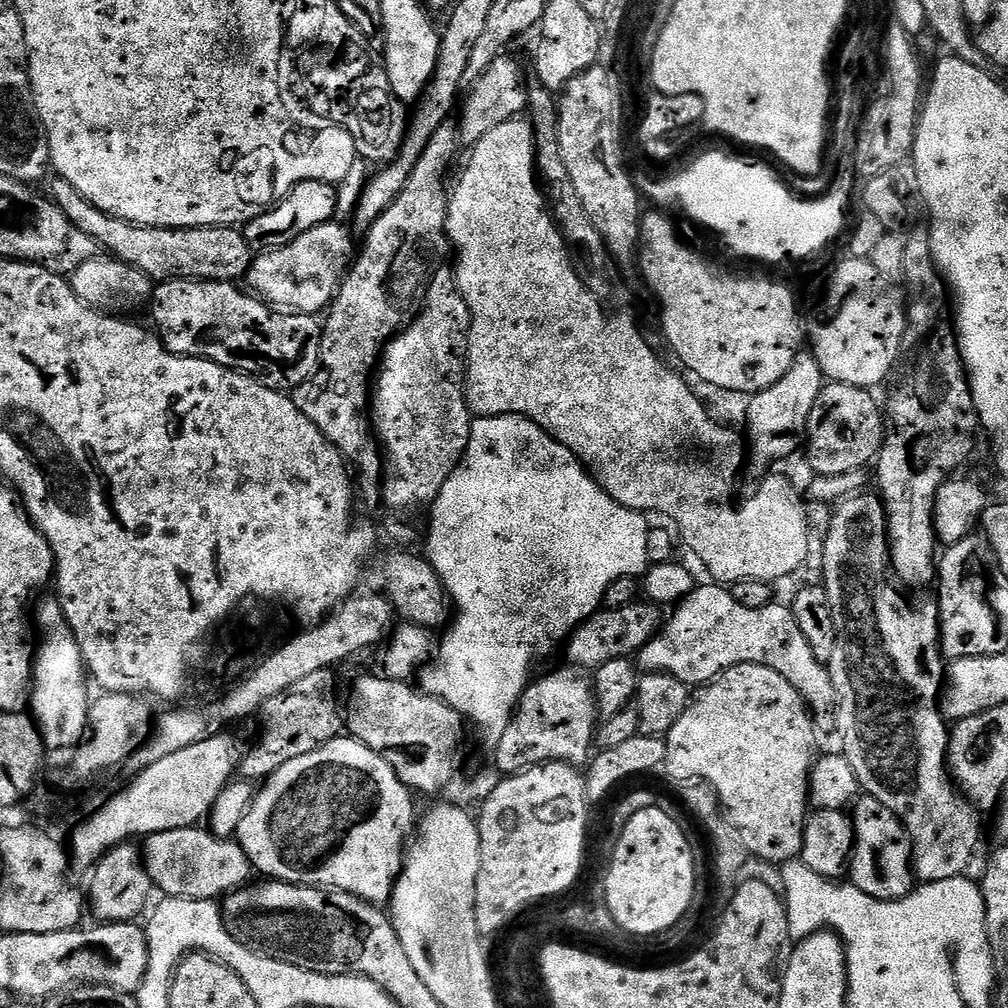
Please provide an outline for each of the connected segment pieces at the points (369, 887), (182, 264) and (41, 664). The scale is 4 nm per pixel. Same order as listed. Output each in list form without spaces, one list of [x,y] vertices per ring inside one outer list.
[[[341,734],[335,736],[330,742],[326,742],[326,746],[322,746],[310,754],[302,754],[302,758],[293,758],[291,762],[286,762],[286,766],[278,766],[278,770],[274,770],[274,774],[270,774],[267,780],[259,785],[252,804],[242,818],[240,828],[236,831],[235,839],[248,856],[253,869],[261,868],[264,872],[272,872],[268,874],[274,874],[277,880],[295,881],[297,879],[296,872],[300,872],[299,879],[307,882],[313,888],[348,892],[352,896],[357,896],[359,900],[366,901],[367,904],[384,906],[392,899],[392,892],[396,888],[396,879],[400,877],[400,872],[404,868],[406,849],[409,847],[410,837],[418,824],[416,804],[412,799],[414,799],[412,789],[407,788],[396,777],[396,771],[374,750],[370,750],[370,746],[366,746],[362,741],[353,738],[351,735]]]
[[[53,179],[50,198],[66,218],[84,227],[105,253],[142,270],[156,282],[166,280],[218,280],[236,282],[247,277],[254,253],[236,226],[218,228],[141,228],[98,210],[70,182]]]
[[[52,598],[38,604],[34,608],[34,624],[35,627],[37,624],[38,627],[44,628],[44,641],[38,644],[34,652],[34,683],[30,688],[30,712],[40,736],[49,749],[71,749],[79,745],[89,731],[90,695],[88,696],[89,681],[86,679],[84,655],[80,653],[76,635],[72,633],[72,627],[64,617],[64,607],[59,599]]]

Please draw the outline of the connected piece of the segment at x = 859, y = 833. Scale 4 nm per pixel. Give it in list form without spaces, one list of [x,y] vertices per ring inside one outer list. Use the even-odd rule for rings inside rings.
[[[864,794],[850,811],[856,845],[852,848],[852,859],[846,869],[850,883],[862,894],[875,900],[901,900],[911,894],[914,887],[912,867],[912,841],[904,824],[878,798]]]

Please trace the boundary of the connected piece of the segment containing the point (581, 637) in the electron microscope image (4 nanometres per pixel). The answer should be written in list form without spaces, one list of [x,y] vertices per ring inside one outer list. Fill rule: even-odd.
[[[651,602],[643,603],[624,604],[621,608],[610,609],[609,612],[601,610],[589,620],[585,620],[566,641],[569,662],[595,670],[606,662],[635,657],[662,628],[661,609]]]

